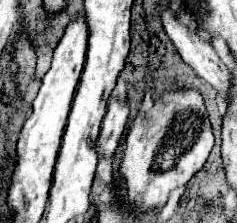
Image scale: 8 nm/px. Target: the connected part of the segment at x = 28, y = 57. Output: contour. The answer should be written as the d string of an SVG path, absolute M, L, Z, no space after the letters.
M18 34L18 42L16 42L16 64L18 64L18 88L20 92L26 90L26 86L34 80L34 68L36 68L36 54L34 48L30 46L30 42L26 40L24 34Z

